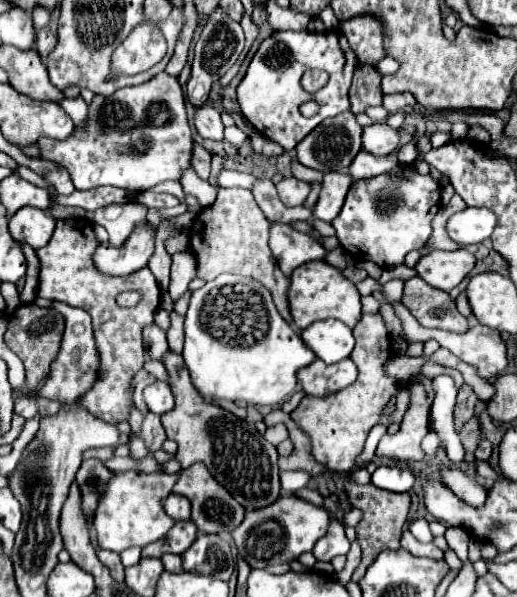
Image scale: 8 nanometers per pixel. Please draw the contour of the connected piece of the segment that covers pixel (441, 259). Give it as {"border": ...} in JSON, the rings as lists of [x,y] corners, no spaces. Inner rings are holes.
{"border":[[[467,249],[431,251],[417,263],[417,275],[441,291],[455,289],[475,267],[477,259]]]}

